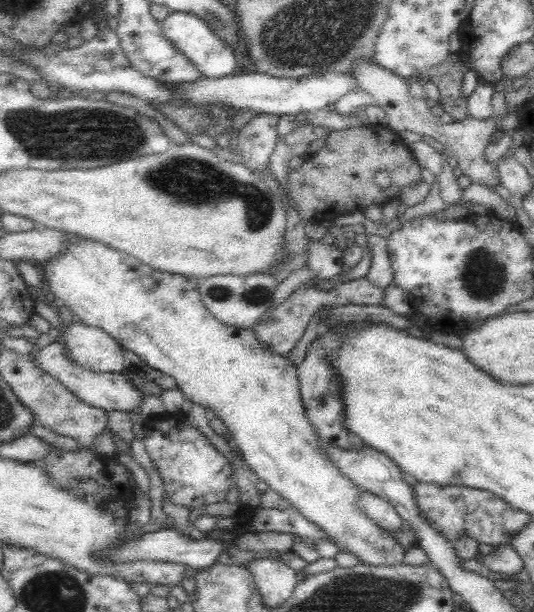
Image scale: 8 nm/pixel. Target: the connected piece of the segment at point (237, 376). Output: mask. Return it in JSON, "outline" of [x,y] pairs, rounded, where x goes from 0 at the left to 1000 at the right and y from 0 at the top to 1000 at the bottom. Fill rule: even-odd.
{"outline":[[[120,381],[131,394],[127,412],[88,425],[79,446],[82,466],[96,472],[105,495],[127,500],[161,533],[199,541],[230,570],[251,575],[285,603],[330,621],[331,634],[348,650],[382,665],[391,678],[419,688],[433,712],[427,719],[446,748],[457,752],[483,781],[502,791],[506,801],[536,814],[543,827],[554,828],[579,853],[607,864],[618,886],[625,886],[637,902],[667,907],[682,923],[753,920],[758,895],[745,889],[730,868],[700,858],[685,845],[670,824],[670,809],[678,801],[610,747],[599,712],[573,681],[562,652],[556,600],[543,593],[543,587],[509,578],[494,562],[483,559],[470,536],[444,538],[404,523],[378,493],[367,453],[294,443],[189,395]]]}

